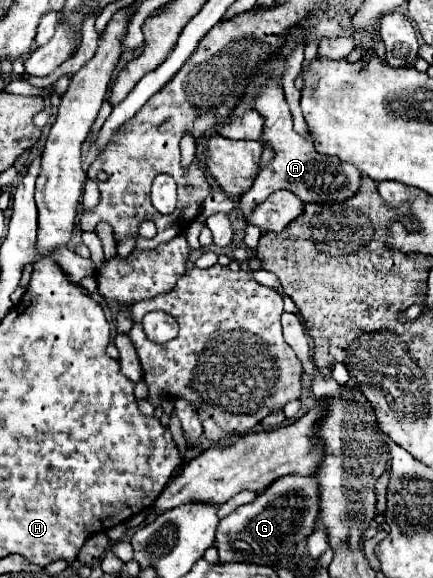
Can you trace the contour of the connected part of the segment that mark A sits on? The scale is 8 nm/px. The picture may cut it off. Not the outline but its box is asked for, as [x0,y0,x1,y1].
[235,82,361,220]

